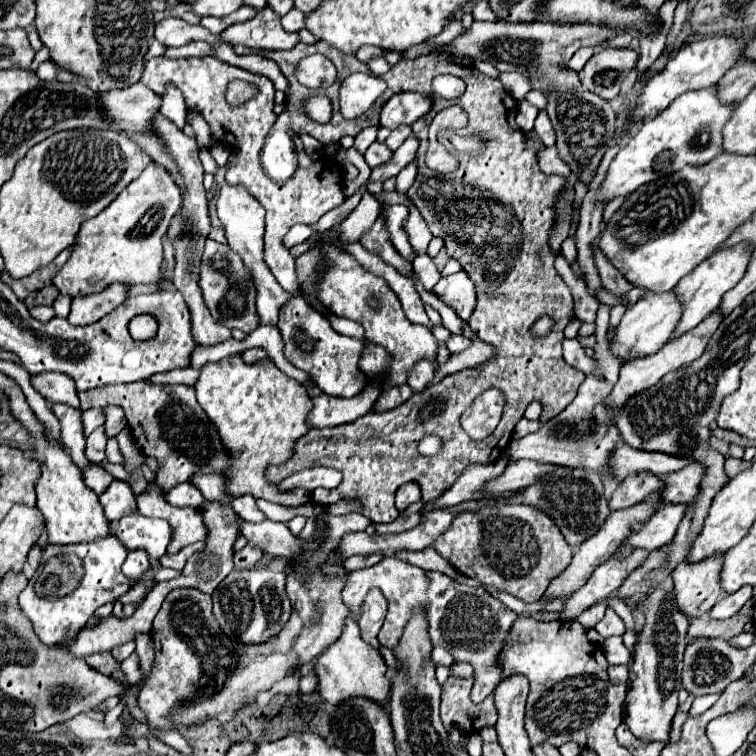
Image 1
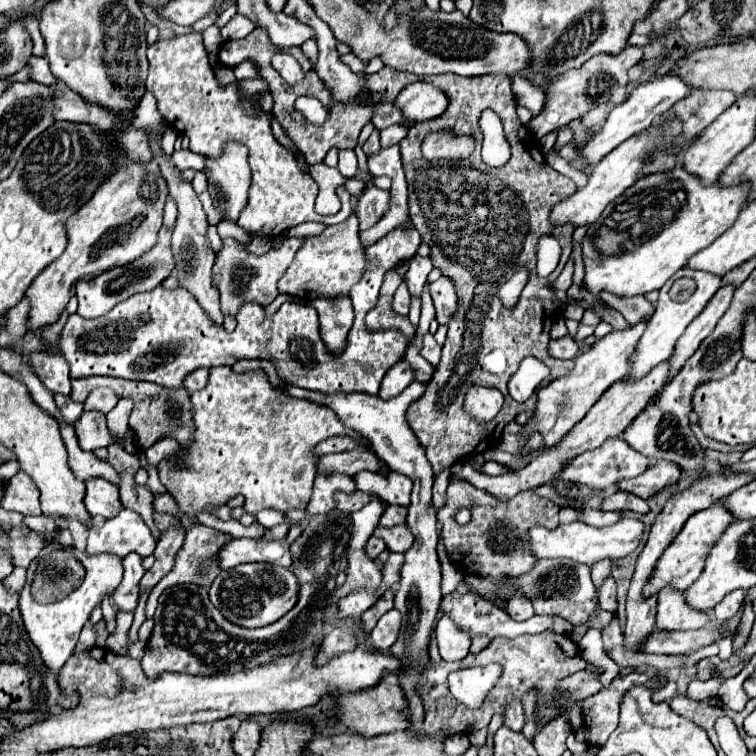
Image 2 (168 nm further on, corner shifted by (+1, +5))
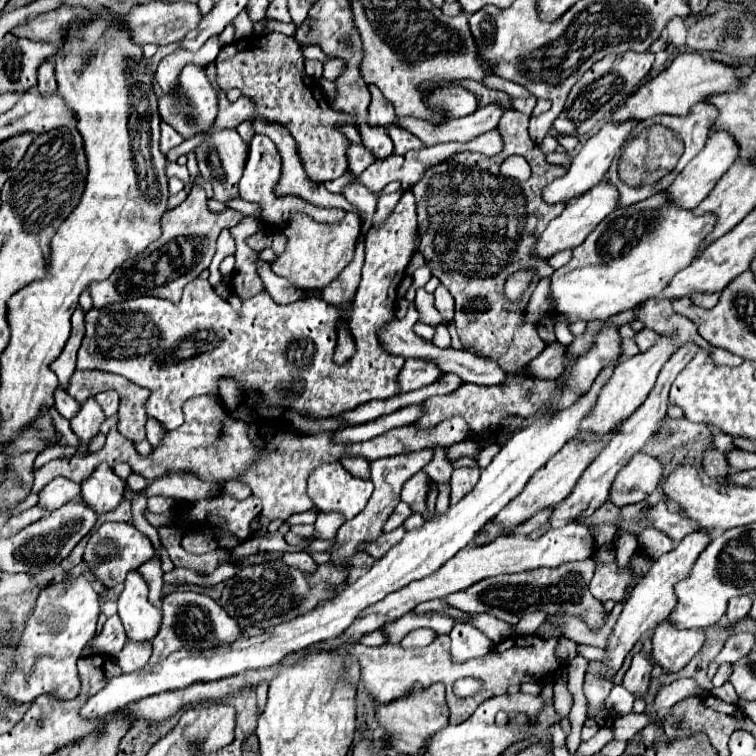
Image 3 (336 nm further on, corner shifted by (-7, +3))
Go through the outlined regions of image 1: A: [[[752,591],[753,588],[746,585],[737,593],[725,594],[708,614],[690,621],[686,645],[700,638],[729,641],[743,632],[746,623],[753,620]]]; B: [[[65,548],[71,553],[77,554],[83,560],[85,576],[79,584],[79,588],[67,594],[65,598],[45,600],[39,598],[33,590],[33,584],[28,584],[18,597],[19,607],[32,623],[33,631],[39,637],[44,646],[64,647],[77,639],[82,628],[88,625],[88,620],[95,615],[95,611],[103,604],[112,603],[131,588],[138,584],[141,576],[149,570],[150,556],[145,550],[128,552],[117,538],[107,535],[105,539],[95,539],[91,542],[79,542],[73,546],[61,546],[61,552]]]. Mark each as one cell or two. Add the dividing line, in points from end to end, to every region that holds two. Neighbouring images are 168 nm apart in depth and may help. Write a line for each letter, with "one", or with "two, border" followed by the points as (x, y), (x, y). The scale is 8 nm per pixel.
A: two, border (751, 599), (729, 618), (714, 619), (706, 614)
B: two, border (128, 552), (121, 565), (121, 570), (131, 587)

